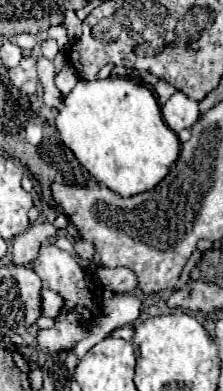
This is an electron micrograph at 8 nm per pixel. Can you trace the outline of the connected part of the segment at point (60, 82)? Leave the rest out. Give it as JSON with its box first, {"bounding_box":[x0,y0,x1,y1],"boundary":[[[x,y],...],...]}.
{"bounding_box":[56,65,80,95],"boundary":[[[64,65],[58,73],[56,73],[56,87],[60,89],[60,93],[62,95],[66,95],[66,93],[70,93],[70,89],[76,85],[76,81],[78,81],[80,77],[76,75],[76,69],[72,67],[72,65]]]}

